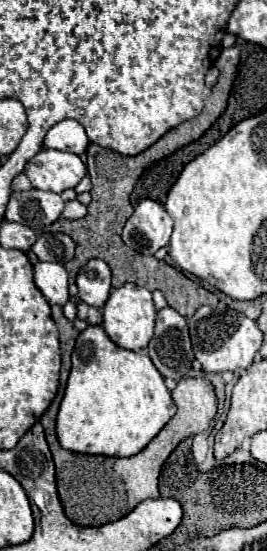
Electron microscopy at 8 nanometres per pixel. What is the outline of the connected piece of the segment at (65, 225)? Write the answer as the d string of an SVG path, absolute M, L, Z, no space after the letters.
M224 47L222 53L220 53L220 57L214 63L216 69L220 71L218 83L212 87L212 95L208 97L202 113L198 117L194 117L190 121L184 121L178 127L170 129L152 147L148 147L146 151L142 151L142 155L134 155L134 157L120 155L120 165L118 165L118 153L90 143L90 147L86 149L86 169L88 169L88 177L92 179L92 189L90 189L92 203L88 205L88 215L82 217L82 219L76 219L76 221L70 221L70 219L62 219L60 217L56 223L52 223L52 225L43 229L44 233L62 231L62 233L70 235L76 241L76 255L74 255L72 261L66 263L66 269L68 269L70 279L74 279L76 273L78 273L78 269L84 267L90 259L102 259L112 269L112 287L120 287L120 285L124 285L124 283L130 281L130 283L140 285L140 287L146 287L150 291L160 289L166 295L168 305L174 307L182 317L192 315L200 305L210 305L210 307L216 307L218 305L218 297L214 293L210 293L208 289L204 289L200 283L188 279L182 271L166 265L164 260L158 260L156 257L152 257L152 255L134 253L130 247L126 247L122 243L120 233L122 233L122 227L124 227L126 219L134 211L132 205L130 205L130 193L132 193L138 177L142 175L142 171L145 171L146 168L160 161L166 155L174 153L176 149L180 149L180 147L196 141L222 115L222 111L226 109L226 101L228 101L228 95L230 95L234 77L236 77L238 61L240 61L240 51L236 47Z

